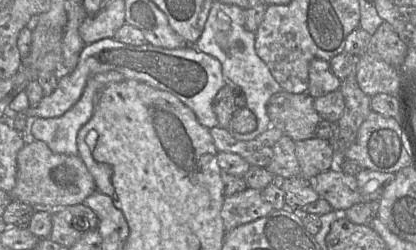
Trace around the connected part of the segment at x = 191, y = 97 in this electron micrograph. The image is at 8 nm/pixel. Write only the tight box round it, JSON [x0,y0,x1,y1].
[24,38,228,130]

